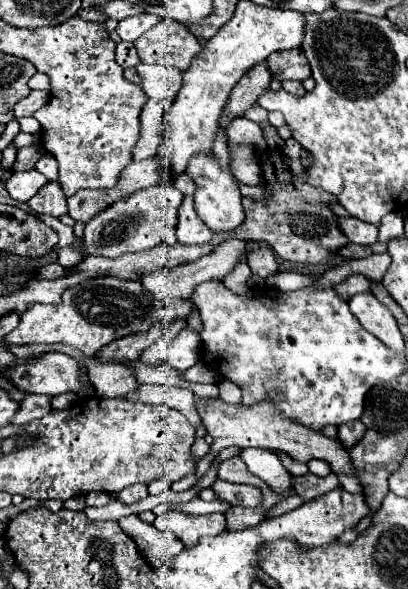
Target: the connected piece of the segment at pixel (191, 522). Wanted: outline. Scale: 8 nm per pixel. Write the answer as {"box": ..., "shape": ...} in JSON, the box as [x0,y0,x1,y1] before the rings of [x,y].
{"box":[154,509,226,549],"shape":[[[174,509],[160,517],[156,517],[154,525],[160,531],[168,531],[178,537],[186,549],[196,545],[204,535],[218,535],[226,529],[224,515],[210,513],[210,515],[184,515],[182,511]]]}

